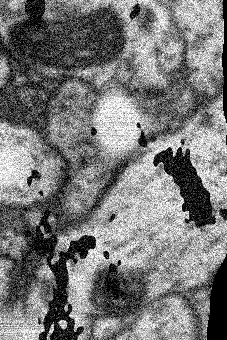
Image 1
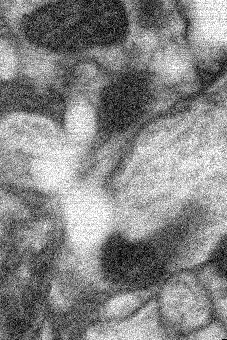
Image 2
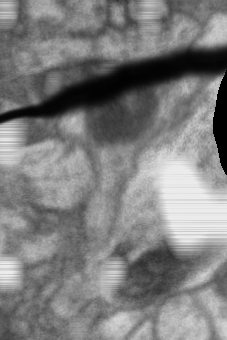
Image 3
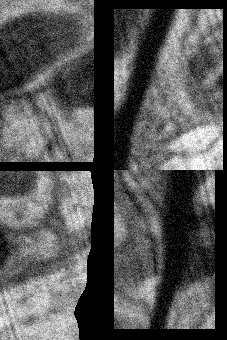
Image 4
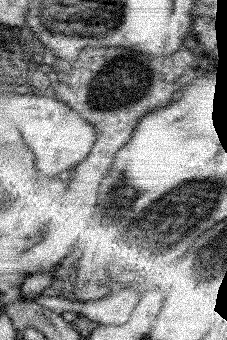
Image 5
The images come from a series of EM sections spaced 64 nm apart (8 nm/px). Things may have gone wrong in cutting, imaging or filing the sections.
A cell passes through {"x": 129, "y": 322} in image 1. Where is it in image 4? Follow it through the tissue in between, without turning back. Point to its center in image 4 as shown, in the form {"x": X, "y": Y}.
{"x": 194, "y": 141}

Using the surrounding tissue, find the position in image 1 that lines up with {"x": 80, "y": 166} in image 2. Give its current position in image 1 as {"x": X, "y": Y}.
{"x": 63, "y": 185}

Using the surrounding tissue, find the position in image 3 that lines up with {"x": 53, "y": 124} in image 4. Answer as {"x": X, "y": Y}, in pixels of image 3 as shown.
{"x": 209, "y": 321}

